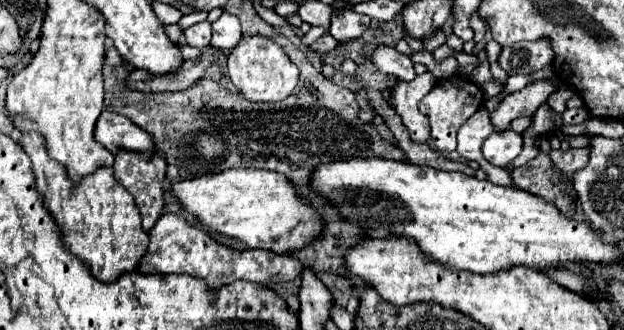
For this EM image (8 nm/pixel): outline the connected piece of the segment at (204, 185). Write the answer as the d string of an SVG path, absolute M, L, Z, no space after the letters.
M232 168L216 174L202 174L192 180L174 182L172 194L204 228L236 238L244 242L246 248L284 254L302 248L306 242L316 238L322 226L320 216L298 198L292 184L278 172Z

